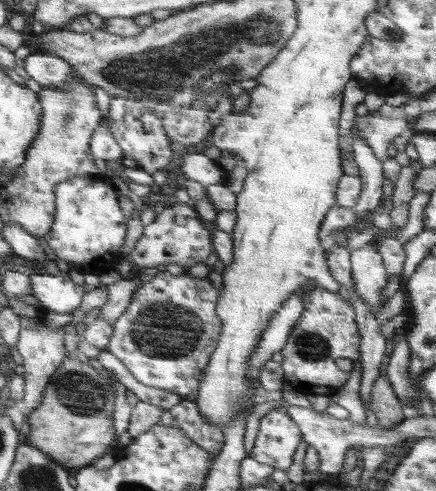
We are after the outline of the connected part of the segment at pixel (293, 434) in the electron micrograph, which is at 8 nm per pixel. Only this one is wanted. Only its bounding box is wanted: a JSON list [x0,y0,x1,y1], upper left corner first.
[248,406,301,472]

